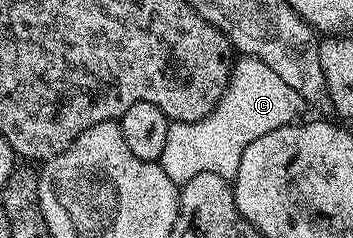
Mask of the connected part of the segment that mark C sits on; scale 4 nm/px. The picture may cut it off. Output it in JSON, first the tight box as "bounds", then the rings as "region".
{"bounds":[160,56,304,187],"region":[[[239,56],[230,70],[230,82],[218,105],[203,121],[175,121],[168,131],[160,162],[163,171],[181,187],[192,175],[212,171],[233,179],[240,167],[240,155],[248,143],[256,143],[260,135],[295,124],[303,116],[304,102],[272,67],[254,57]]]}

